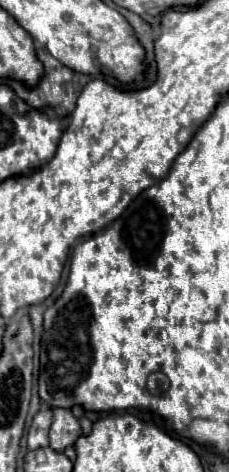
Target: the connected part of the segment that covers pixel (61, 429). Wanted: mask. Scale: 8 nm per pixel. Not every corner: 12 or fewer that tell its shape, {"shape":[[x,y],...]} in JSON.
{"shape":[[56,409],[50,447],[58,453],[72,447],[82,427],[66,409]]}

